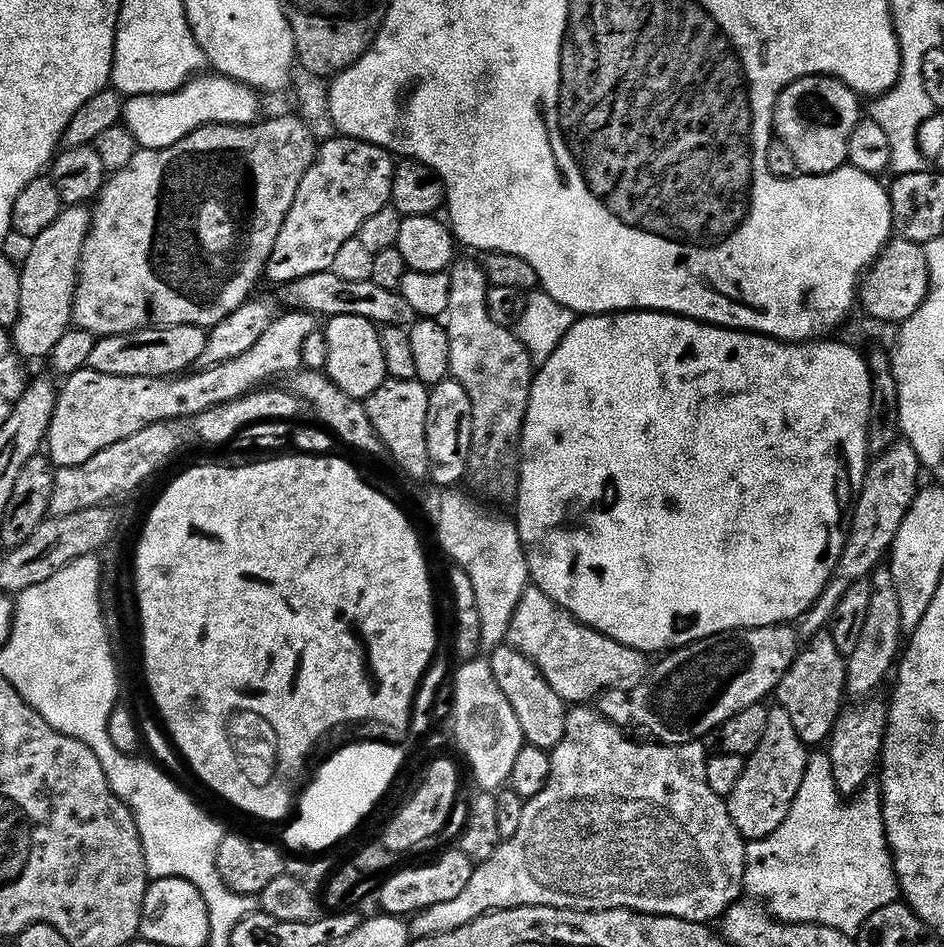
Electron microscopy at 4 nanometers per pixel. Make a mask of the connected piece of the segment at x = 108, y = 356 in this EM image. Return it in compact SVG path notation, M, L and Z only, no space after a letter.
M198 326L153 328L146 332L136 332L133 336L105 336L97 339L87 367L91 368L93 372L122 378L131 376L175 378L187 373L189 369L199 363L202 350L206 350L207 341L208 332Z

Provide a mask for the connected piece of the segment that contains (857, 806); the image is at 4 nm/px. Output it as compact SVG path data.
M825 774L805 776L794 802L790 806L790 814L786 814L786 822L778 826L778 830L771 832L766 838L753 840L747 845L748 857L746 858L746 874L744 875L744 891L753 901L759 902L767 911L771 912L778 920L786 924L821 924L827 928L839 925L840 916L836 912L845 912L848 916L860 916L861 921L871 918L876 912L876 836L878 840L878 780L875 775L863 777L864 792L860 792L852 801L844 800L840 793L842 781L837 776Z

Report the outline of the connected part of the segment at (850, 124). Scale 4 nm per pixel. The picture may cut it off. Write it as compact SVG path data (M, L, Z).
M807 76L782 90L776 103L774 132L788 147L790 155L804 172L828 178L832 171L848 164L848 147L862 119L861 101L841 80L830 76Z

